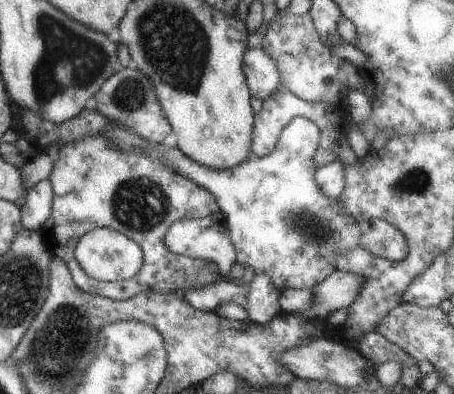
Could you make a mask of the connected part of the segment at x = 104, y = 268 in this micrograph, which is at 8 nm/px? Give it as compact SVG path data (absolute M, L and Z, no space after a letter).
M95 228L78 239L74 256L87 275L102 282L125 281L142 269L142 249L126 235L111 228Z

